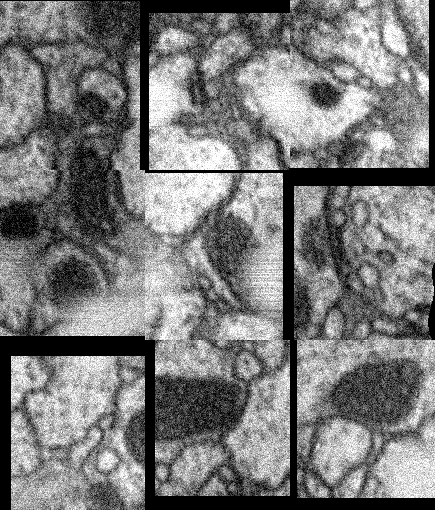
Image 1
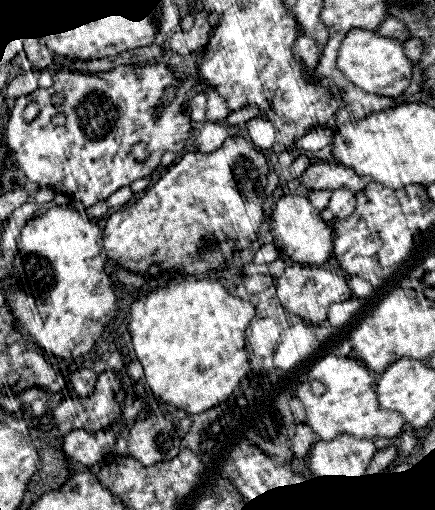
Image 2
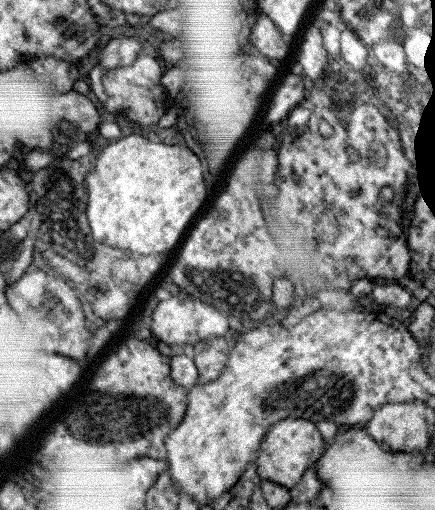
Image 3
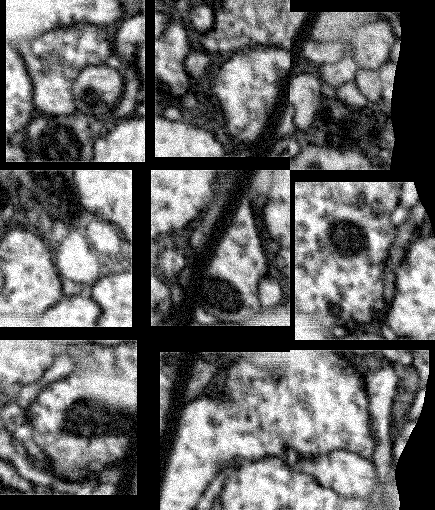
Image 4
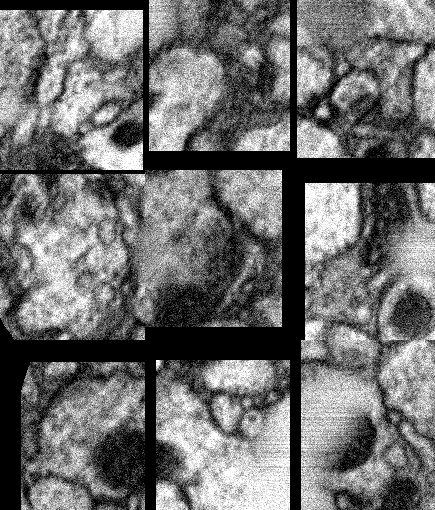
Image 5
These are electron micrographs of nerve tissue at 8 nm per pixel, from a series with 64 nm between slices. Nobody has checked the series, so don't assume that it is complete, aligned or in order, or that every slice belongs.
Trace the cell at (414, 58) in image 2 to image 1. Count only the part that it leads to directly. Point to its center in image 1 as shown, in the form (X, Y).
(318, 490)

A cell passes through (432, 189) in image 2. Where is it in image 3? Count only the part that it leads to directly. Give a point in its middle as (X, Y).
(162, 501)

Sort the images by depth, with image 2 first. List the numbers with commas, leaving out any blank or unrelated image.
2, 4, 3, 5, 1

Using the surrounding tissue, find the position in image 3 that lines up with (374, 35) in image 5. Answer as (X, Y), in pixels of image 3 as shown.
(40, 55)

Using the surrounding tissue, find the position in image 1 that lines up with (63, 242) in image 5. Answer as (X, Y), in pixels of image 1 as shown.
(404, 220)

